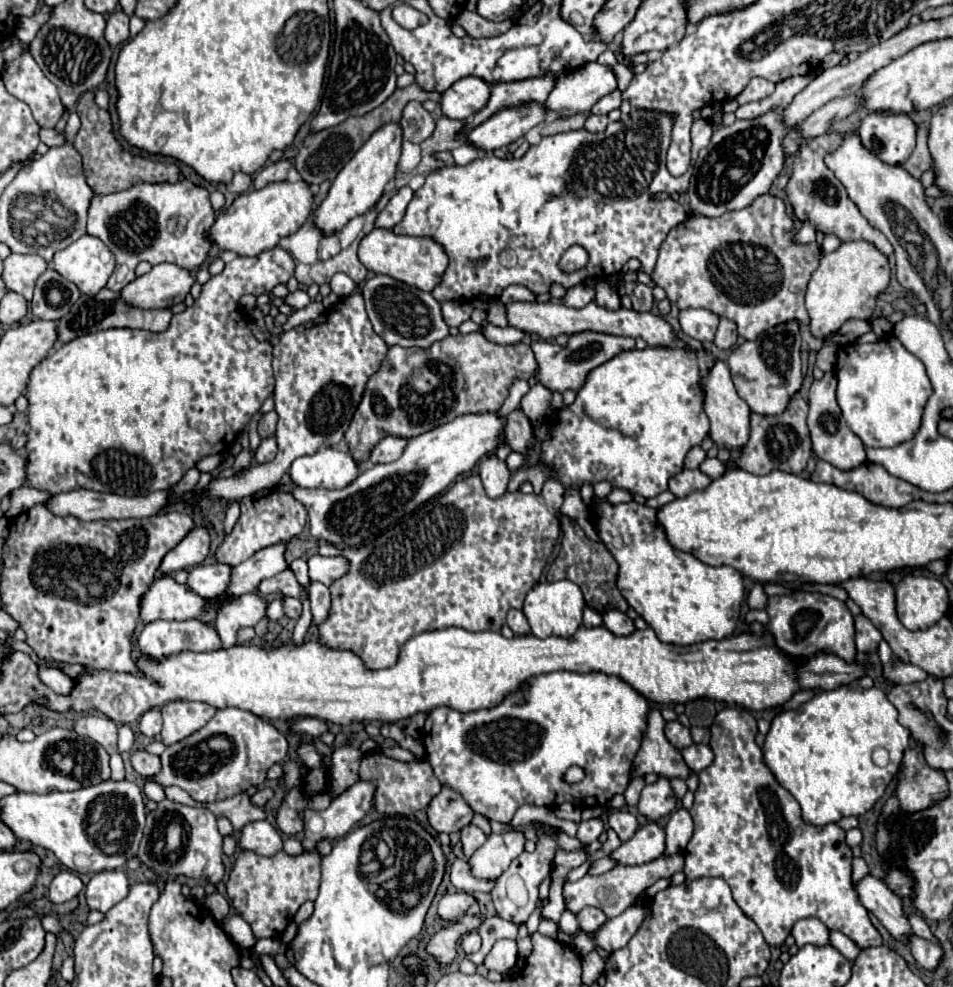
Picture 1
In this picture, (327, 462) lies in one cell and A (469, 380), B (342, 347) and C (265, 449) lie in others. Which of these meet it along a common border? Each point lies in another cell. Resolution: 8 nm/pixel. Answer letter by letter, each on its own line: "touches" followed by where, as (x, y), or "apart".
A: touches (352, 457)
B: touches (310, 454)
C: apart

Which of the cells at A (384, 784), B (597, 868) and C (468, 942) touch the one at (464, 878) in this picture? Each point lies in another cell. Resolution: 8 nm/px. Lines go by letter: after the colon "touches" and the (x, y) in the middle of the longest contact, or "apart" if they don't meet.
A: apart
B: apart
C: apart

